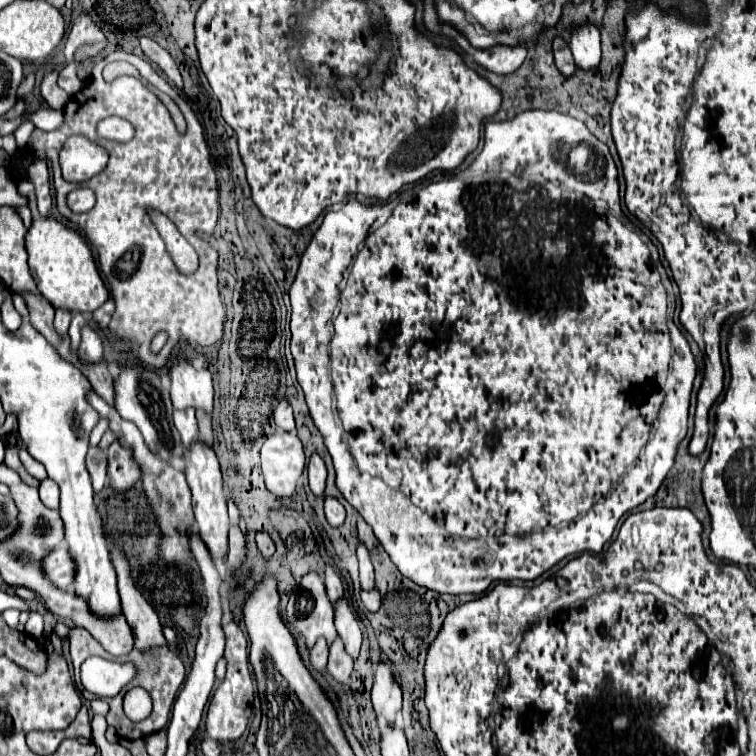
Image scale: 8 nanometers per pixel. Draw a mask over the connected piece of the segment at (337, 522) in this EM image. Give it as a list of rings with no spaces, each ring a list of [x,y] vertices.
[[[325,496],[325,516],[327,516],[327,522],[331,526],[341,526],[345,520],[343,504],[333,496]]]

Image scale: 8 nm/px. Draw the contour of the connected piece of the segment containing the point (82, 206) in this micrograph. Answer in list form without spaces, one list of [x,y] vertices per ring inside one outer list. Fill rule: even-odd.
[[[79,188],[69,194],[69,208],[73,212],[87,212],[95,204],[95,194],[89,188]]]

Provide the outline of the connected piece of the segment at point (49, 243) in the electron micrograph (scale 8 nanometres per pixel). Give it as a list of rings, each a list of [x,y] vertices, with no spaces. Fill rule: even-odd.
[[[19,180],[17,190],[29,198],[29,208],[33,212],[33,226],[29,228],[25,240],[29,252],[29,268],[33,278],[37,280],[39,292],[57,308],[65,308],[71,312],[95,312],[109,298],[109,290],[103,284],[87,240],[79,230],[69,228],[51,216],[39,214],[35,186],[31,182]]]

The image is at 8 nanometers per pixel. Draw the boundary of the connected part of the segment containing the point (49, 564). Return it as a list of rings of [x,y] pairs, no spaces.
[[[61,544],[61,548],[53,550],[49,554],[49,558],[45,558],[43,566],[45,566],[47,578],[51,582],[55,582],[55,586],[59,586],[61,590],[67,590],[73,584],[75,572],[77,572],[77,564],[75,564],[67,544]]]

